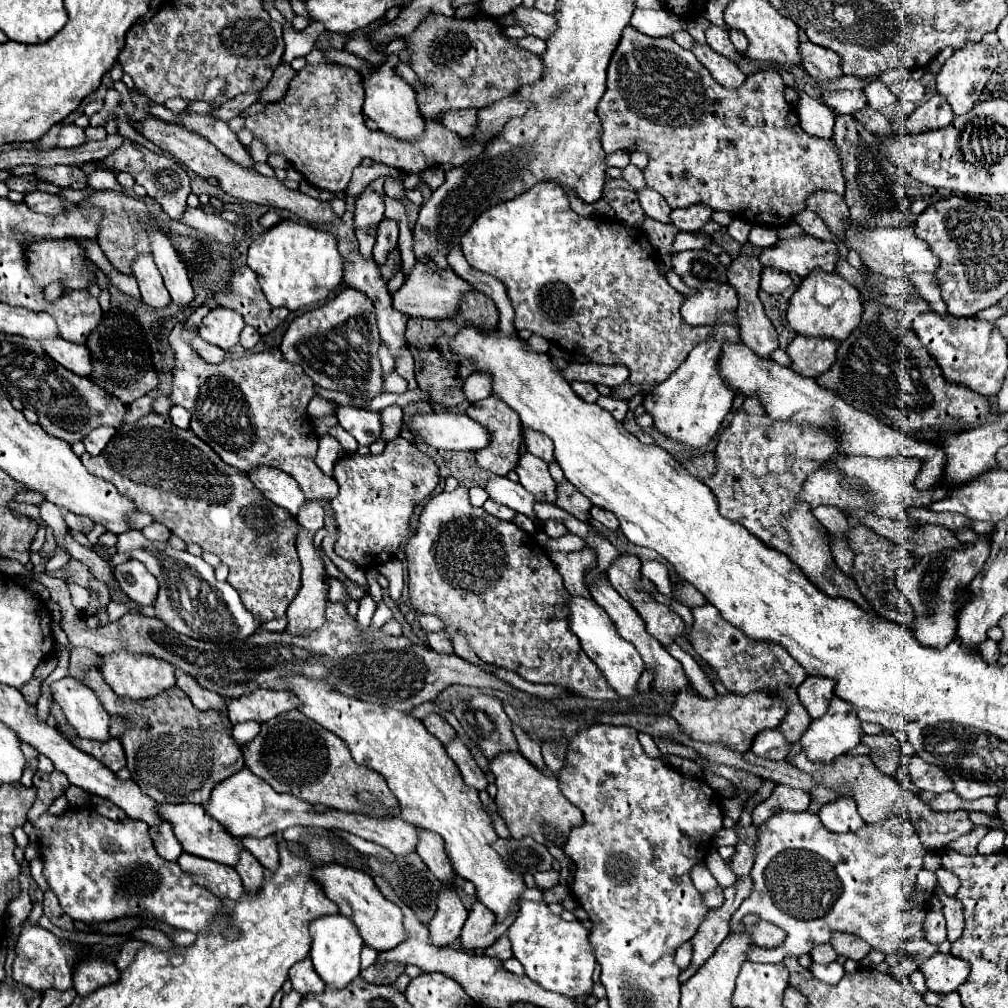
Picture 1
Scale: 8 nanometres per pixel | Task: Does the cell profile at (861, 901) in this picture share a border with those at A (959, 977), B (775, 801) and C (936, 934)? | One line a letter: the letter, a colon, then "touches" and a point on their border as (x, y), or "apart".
A: touches (928, 958)
B: touches (782, 810)
C: touches (925, 930)

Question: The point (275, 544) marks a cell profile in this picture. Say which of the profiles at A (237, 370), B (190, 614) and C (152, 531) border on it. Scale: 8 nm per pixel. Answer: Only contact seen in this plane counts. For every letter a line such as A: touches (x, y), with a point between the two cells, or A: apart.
A: touches (215, 451)
B: touches (243, 601)
C: touches (164, 525)

